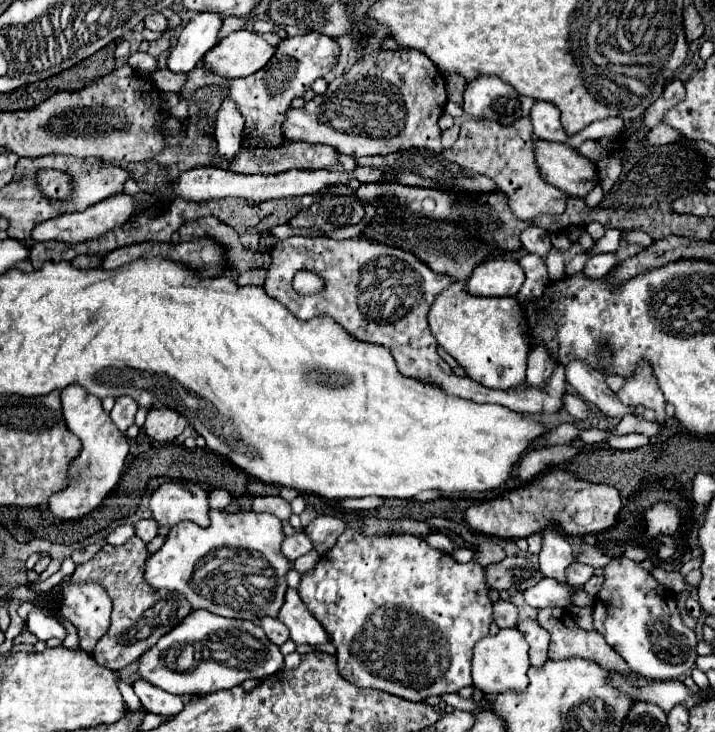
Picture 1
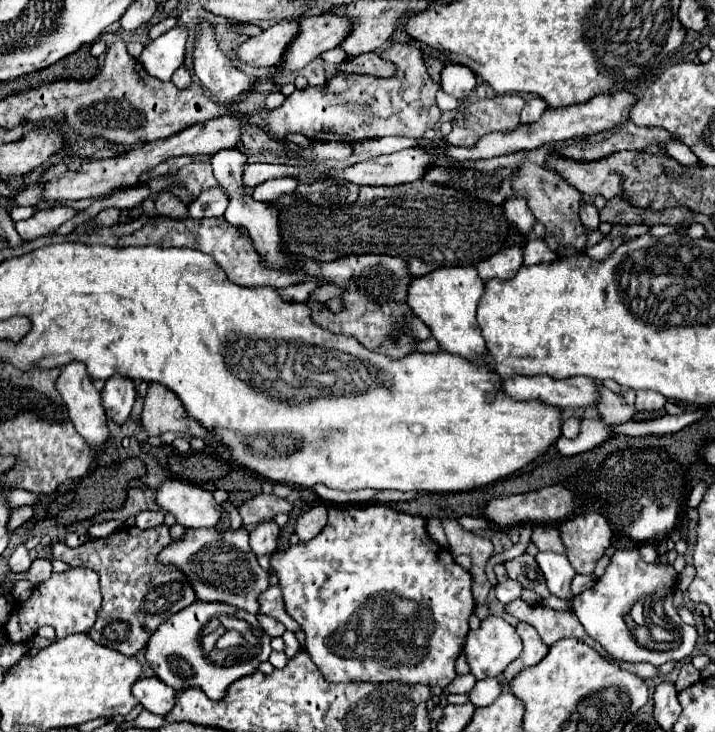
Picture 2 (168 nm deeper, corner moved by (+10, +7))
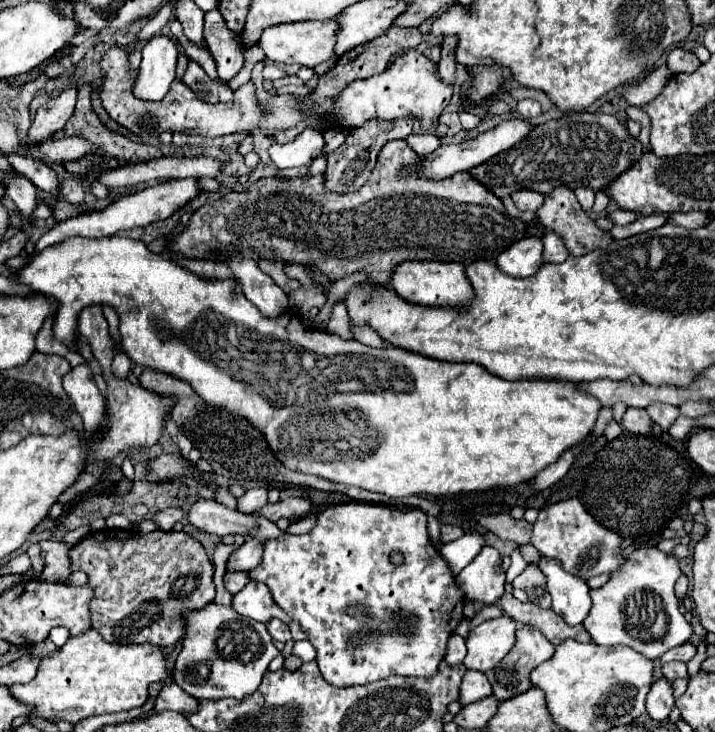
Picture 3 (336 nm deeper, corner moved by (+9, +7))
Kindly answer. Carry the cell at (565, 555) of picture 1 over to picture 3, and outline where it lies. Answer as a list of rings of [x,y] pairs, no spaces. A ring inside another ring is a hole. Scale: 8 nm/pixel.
[[[548,557],[540,559],[540,571],[548,577],[548,593],[552,597],[554,613],[558,613],[568,625],[582,623],[590,613],[588,585],[566,573],[558,561]]]

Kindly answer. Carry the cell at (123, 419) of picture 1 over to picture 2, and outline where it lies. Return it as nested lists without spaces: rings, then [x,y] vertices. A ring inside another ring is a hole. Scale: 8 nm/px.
[[[117,375],[111,377],[105,383],[105,389],[101,391],[101,403],[107,411],[107,417],[117,425],[123,425],[129,419],[133,401],[135,401],[135,387],[133,381],[125,377]]]

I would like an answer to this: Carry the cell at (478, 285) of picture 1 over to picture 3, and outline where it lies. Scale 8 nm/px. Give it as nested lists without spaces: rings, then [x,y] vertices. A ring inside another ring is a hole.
[[[526,237],[518,243],[510,245],[504,253],[498,257],[498,267],[504,273],[510,273],[512,277],[530,277],[540,267],[542,261],[542,239],[540,237]]]

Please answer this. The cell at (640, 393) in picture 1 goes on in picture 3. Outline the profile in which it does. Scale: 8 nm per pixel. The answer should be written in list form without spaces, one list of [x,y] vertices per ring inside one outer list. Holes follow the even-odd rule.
[[[654,401],[654,403],[650,403],[648,407],[646,407],[646,411],[648,411],[648,415],[650,415],[650,419],[656,423],[656,425],[660,425],[660,429],[662,431],[668,431],[670,429],[670,425],[678,419],[678,409],[674,407],[674,405],[668,405],[668,403],[658,403],[658,401]]]

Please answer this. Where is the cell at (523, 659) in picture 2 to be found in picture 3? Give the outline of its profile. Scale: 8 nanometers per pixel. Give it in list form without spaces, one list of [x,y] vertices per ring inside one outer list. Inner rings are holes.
[[[524,625],[522,629],[518,629],[514,649],[494,669],[486,671],[486,677],[488,677],[492,691],[494,691],[494,697],[498,701],[504,701],[504,699],[510,699],[514,695],[528,691],[530,689],[530,671],[536,669],[540,663],[548,661],[552,655],[554,655],[554,645],[536,627]]]

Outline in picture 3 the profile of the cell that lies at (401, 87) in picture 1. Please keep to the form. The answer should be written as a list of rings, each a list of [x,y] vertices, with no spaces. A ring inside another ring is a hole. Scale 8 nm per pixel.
[[[410,49],[404,55],[400,55],[384,73],[350,83],[334,101],[330,111],[330,123],[334,123],[336,127],[354,129],[362,127],[372,117],[378,117],[382,121],[394,121],[400,117],[414,115],[422,119],[424,127],[430,127],[432,123],[438,121],[450,97],[452,85],[446,85],[438,77],[438,65],[426,59],[420,51]]]

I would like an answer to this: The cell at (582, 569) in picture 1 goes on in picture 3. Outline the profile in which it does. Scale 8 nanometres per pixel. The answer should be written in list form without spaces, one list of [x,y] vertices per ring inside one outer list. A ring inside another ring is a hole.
[[[566,499],[560,503],[554,503],[550,507],[544,507],[534,523],[532,529],[532,541],[530,541],[540,555],[546,555],[550,559],[560,561],[562,567],[566,567],[568,573],[588,581],[594,575],[602,573],[614,573],[618,571],[626,557],[622,555],[622,537],[612,533],[610,529],[596,523],[596,519],[582,507],[578,499]]]

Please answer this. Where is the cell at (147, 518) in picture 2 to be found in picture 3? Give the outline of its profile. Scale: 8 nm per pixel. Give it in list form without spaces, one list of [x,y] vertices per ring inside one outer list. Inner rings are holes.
[[[164,509],[164,511],[160,511],[160,513],[156,513],[154,517],[152,517],[152,521],[154,523],[158,523],[164,531],[168,529],[172,529],[174,527],[174,523],[178,523],[178,521],[182,521],[184,519],[184,511],[182,509]]]

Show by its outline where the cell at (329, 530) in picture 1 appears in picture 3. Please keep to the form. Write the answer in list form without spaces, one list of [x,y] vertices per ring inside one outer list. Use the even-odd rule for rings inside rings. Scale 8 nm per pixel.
[[[310,515],[310,517],[298,519],[298,521],[294,521],[294,523],[288,525],[286,533],[290,533],[290,535],[304,535],[304,533],[308,533],[308,531],[312,529],[314,523],[316,523],[316,515]]]

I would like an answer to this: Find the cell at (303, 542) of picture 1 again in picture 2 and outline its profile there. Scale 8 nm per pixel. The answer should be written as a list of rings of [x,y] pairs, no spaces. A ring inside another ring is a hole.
[[[275,521],[257,525],[255,531],[251,531],[251,549],[259,557],[261,555],[271,555],[271,553],[277,551],[279,539],[281,539],[281,529]]]

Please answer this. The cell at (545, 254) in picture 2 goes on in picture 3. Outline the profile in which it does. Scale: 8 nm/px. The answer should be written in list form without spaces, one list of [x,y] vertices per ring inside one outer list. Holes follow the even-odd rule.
[[[550,231],[542,237],[542,241],[544,241],[544,259],[548,263],[562,263],[568,259],[570,253],[568,253],[562,237],[558,237],[558,233]]]

